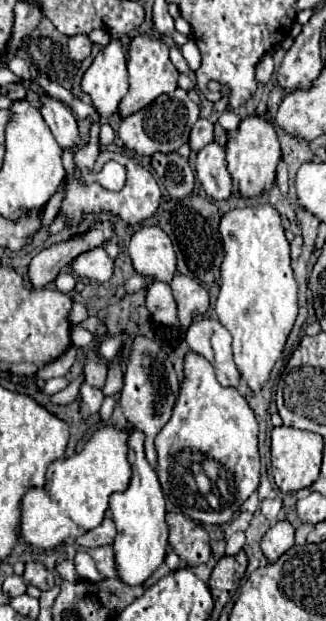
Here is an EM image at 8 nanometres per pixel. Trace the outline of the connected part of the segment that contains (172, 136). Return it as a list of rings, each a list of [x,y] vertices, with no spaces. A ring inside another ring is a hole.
[[[177,88],[171,94],[161,94],[155,102],[151,102],[143,110],[123,118],[119,126],[119,138],[129,150],[135,150],[141,156],[151,156],[155,152],[163,154],[175,152],[181,144],[189,140],[189,132],[197,122],[197,118],[199,118],[199,106],[193,100],[189,100],[185,90]]]

